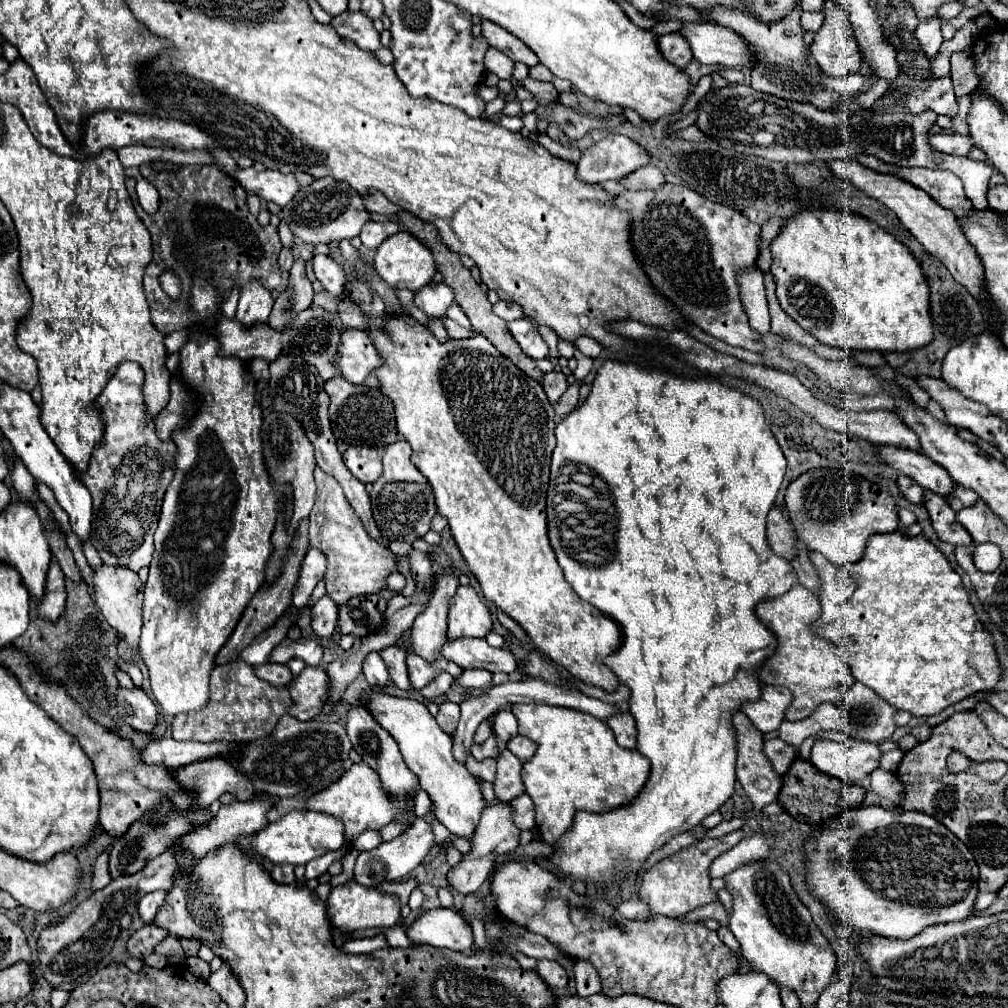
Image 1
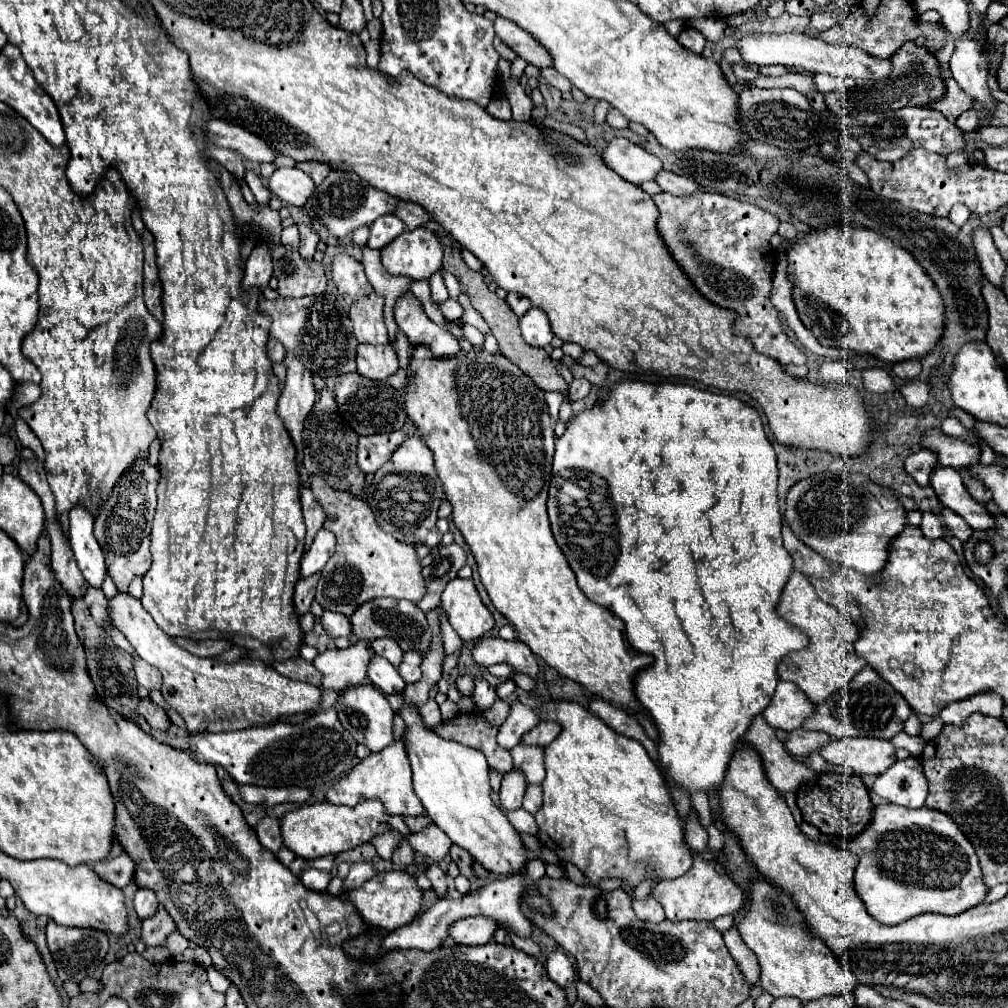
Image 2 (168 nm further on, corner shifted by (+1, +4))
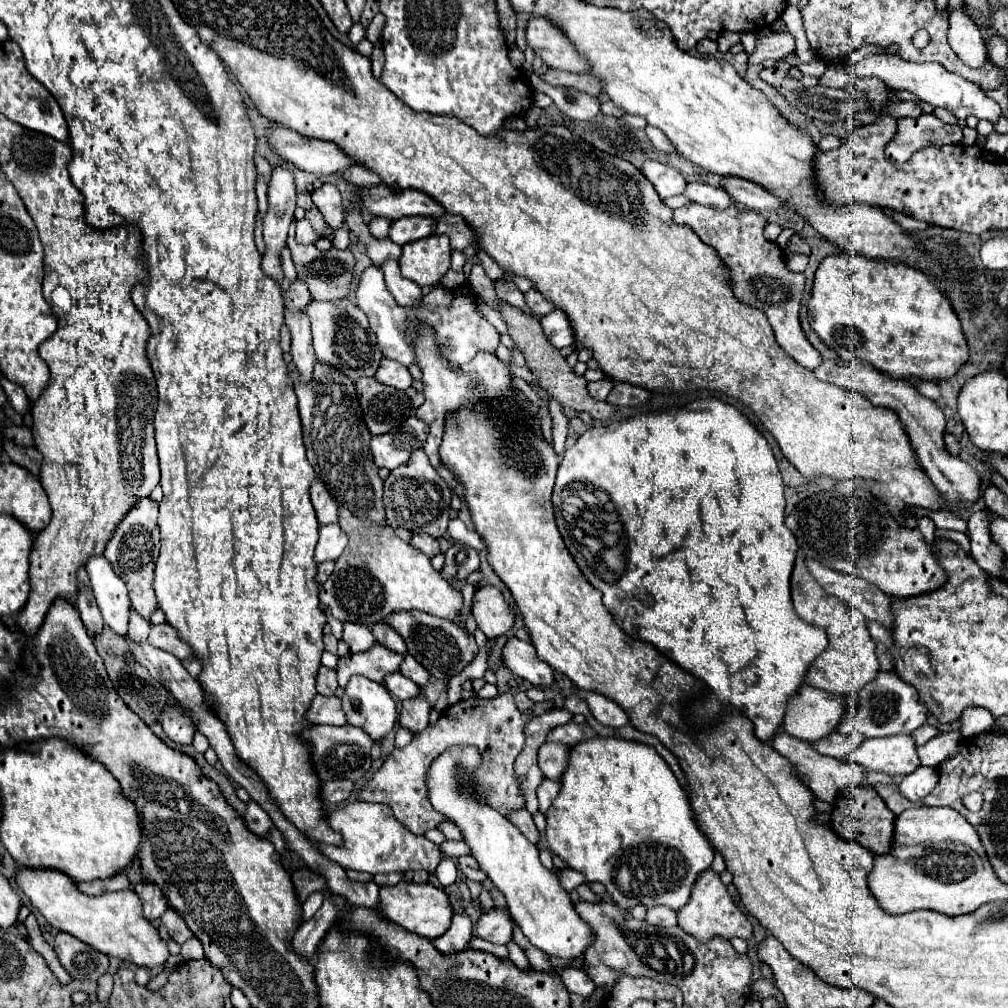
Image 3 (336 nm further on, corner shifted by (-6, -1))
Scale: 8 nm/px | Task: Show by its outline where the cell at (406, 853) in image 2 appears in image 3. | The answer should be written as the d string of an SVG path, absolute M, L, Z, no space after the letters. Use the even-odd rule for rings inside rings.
M351 801L329 815L329 825L333 831L339 831L343 835L343 845L341 847L319 847L325 857L331 861L339 863L343 869L355 869L355 871L365 871L371 875L377 873L405 873L405 871L427 871L435 873L439 861L441 861L441 849L439 845L431 843L423 835L413 835L407 831L391 809L381 803L365 803L365 801Z

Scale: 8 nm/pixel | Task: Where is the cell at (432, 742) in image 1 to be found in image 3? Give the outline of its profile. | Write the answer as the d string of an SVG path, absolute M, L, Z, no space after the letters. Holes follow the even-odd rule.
M451 747L433 761L427 781L431 805L447 815L465 835L471 855L479 861L487 877L499 887L507 899L507 909L525 937L547 955L575 959L593 945L591 927L577 915L569 893L561 887L557 875L545 869L539 861L539 849L521 835L521 831L495 809L481 805L471 795L459 793L459 783L465 783L479 767L479 751L475 747Z

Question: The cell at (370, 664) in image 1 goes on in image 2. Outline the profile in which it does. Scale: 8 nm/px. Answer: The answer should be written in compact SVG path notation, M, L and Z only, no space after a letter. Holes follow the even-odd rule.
M376 654L370 658L368 678L370 678L370 682L372 682L378 690L382 690L382 692L386 692L386 694L402 692L404 686L406 686L404 680L400 678L398 670L396 670L392 664L388 664L388 660L384 660L384 658L376 656Z

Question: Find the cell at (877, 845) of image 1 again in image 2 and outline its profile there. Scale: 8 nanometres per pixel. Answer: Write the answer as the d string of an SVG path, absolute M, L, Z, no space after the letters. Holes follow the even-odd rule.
M874 806L868 828L850 840L834 840L834 846L858 856L854 888L868 914L880 924L896 926L926 912L956 916L984 902L988 892L970 840L940 810Z

